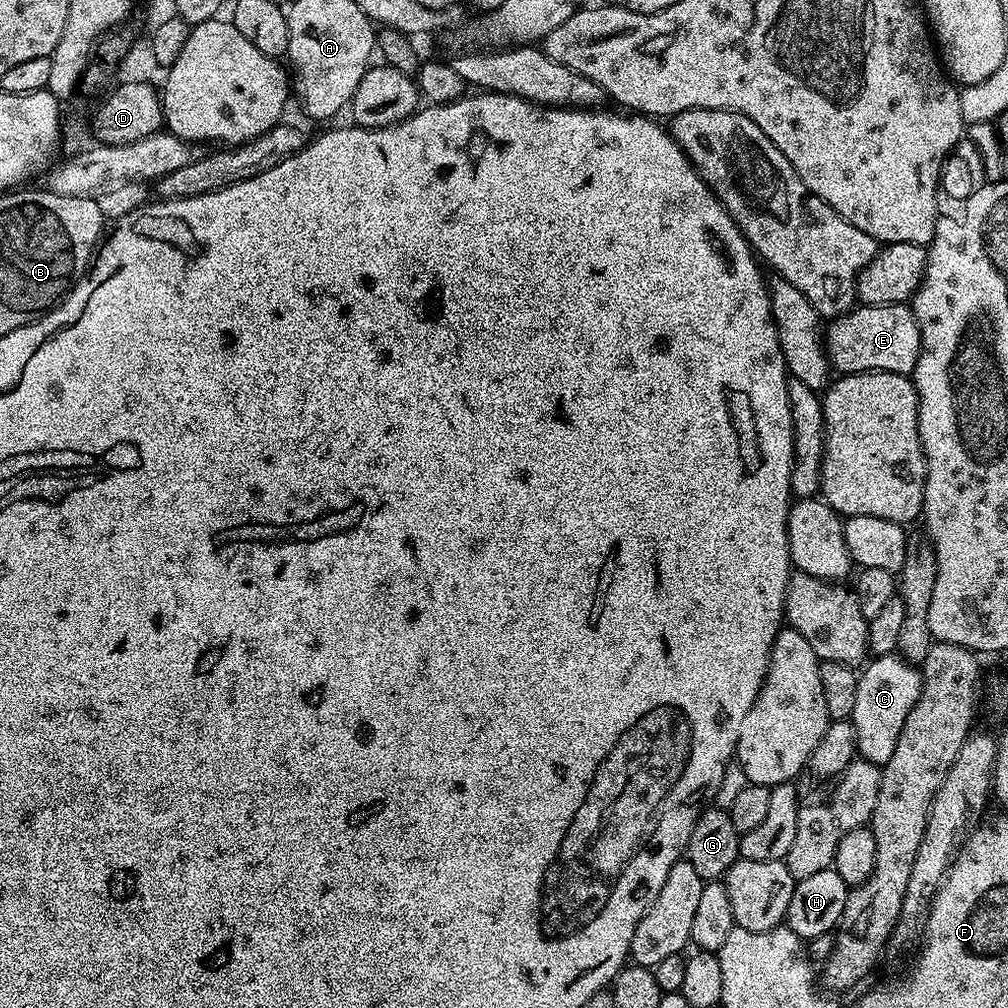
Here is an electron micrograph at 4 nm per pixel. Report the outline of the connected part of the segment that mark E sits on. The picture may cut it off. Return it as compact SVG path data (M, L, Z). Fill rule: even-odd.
M907 303L857 306L829 324L823 333L824 349L837 373L893 372L911 377L920 353L920 327Z

